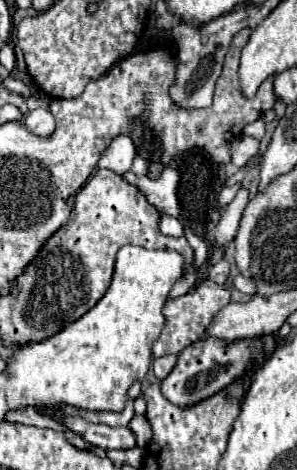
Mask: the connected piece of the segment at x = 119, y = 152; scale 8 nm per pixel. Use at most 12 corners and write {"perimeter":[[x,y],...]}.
{"perimeter":[[117,136],[97,168],[119,176],[131,170],[135,146],[129,136]]}

